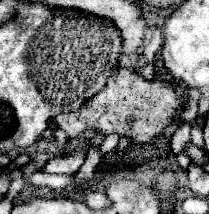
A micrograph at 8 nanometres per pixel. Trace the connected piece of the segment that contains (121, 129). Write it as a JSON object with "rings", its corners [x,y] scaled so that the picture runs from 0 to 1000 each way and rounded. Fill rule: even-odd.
{"rings":[[[550,318],[522,355],[502,411],[464,430],[397,505],[254,542],[254,570],[321,617],[330,645],[368,645],[416,598],[474,607],[493,636],[569,626],[617,645],[646,673],[732,673],[751,636],[789,617],[789,598],[828,570],[837,533],[876,505],[876,430],[780,374],[694,374],[656,327],[627,318]]]}

